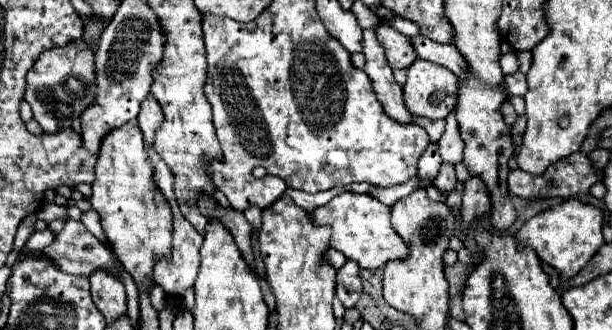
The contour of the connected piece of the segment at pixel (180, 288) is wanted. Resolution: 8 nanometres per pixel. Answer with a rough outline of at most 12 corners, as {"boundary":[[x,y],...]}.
{"boundary":[[173,209],[171,259],[153,279],[171,297],[193,289],[203,237]]}

